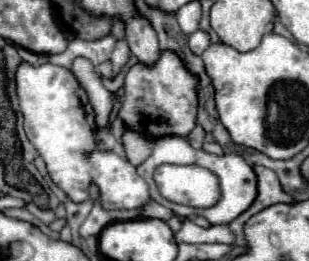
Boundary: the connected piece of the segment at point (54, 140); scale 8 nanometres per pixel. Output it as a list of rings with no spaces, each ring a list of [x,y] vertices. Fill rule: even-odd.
[[[22,62],[16,70],[16,94],[24,116],[26,136],[44,158],[50,178],[68,194],[68,198],[84,202],[88,198],[90,182],[96,182],[100,188],[100,202],[106,210],[140,208],[148,204],[148,184],[138,176],[136,168],[114,152],[100,152],[96,148],[98,130],[94,112],[88,110],[88,96],[70,70],[52,64],[32,66]]]

